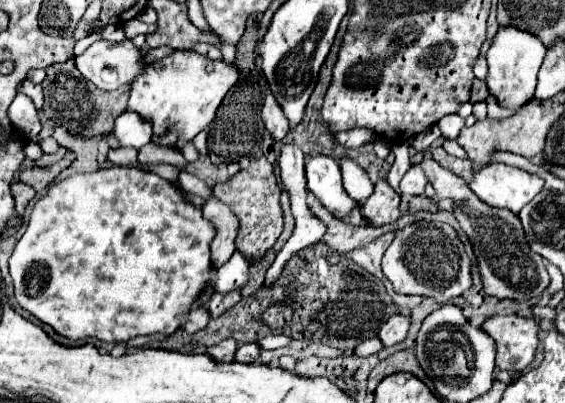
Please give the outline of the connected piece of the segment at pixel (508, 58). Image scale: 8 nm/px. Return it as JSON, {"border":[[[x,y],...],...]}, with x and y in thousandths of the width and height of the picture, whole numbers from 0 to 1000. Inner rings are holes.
{"border":[[[890,67],[880,77],[873,112],[862,127],[865,181],[858,201],[862,201],[865,231],[880,246],[887,266],[919,270],[940,251],[950,211],[950,176],[961,156],[961,141],[965,141],[965,117],[947,87],[908,67]]]}

